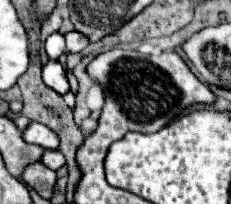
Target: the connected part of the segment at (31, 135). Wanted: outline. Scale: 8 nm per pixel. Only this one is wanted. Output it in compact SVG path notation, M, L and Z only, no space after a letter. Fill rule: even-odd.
M30 122L26 126L26 130L22 132L22 138L30 144L36 144L36 146L42 146L46 150L56 150L58 148L58 136L46 128L44 124L38 124L38 122Z

